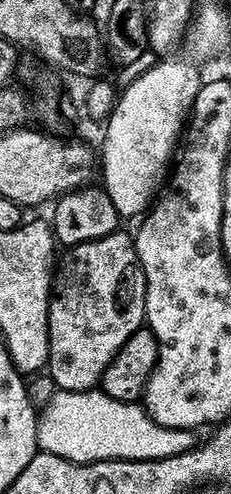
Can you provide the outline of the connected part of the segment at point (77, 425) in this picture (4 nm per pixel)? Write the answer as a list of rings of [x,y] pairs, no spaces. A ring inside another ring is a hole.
[[[94,387],[91,389],[80,389],[79,391],[71,391],[70,389],[57,389],[54,392],[54,397],[50,399],[40,412],[37,423],[37,443],[44,452],[51,455],[59,455],[63,459],[71,459],[72,461],[154,461],[155,459],[167,459],[171,455],[179,455],[192,449],[198,444],[199,437],[192,429],[168,429],[159,423],[155,423],[155,419],[151,419],[148,413],[140,404],[131,401],[120,401],[119,399],[111,399],[111,395],[102,393],[100,388]]]

